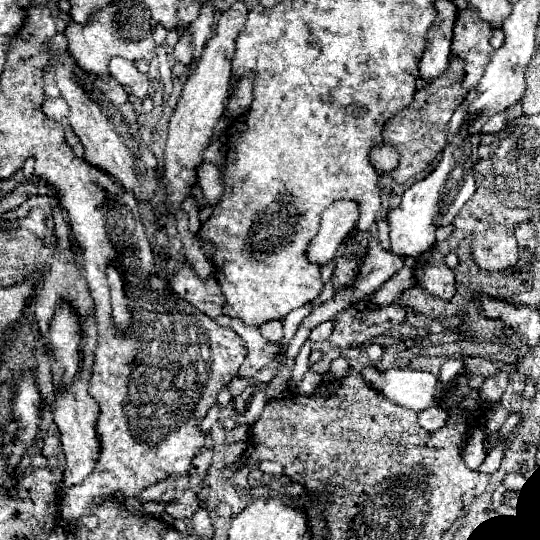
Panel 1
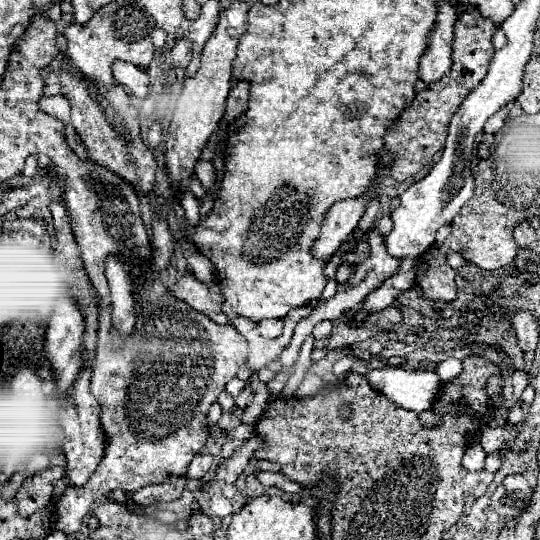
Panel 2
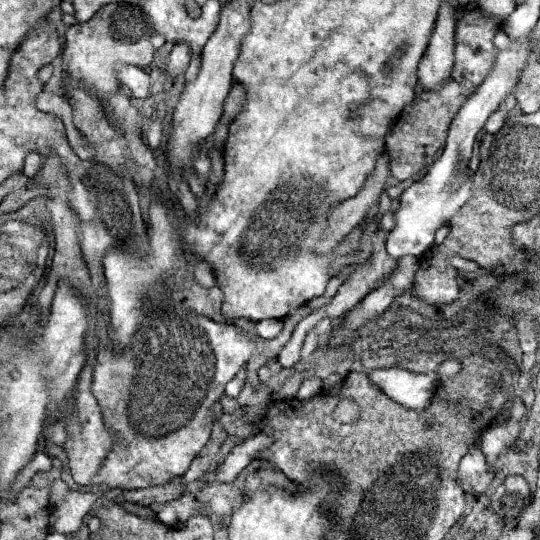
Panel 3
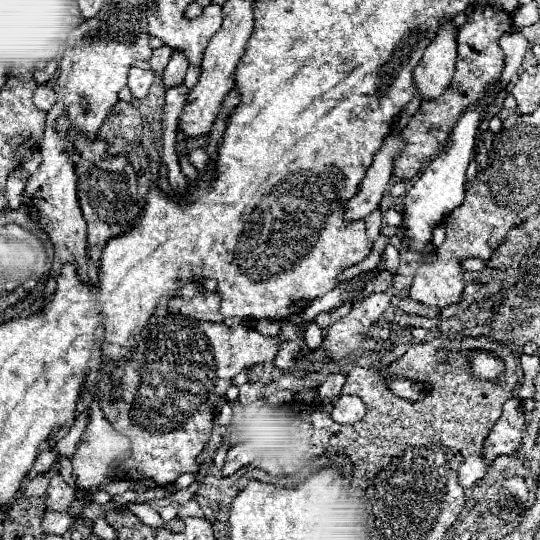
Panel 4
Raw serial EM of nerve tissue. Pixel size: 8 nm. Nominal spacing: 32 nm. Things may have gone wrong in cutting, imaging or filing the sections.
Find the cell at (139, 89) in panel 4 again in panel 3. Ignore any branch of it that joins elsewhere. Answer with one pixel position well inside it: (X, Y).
(139, 82)

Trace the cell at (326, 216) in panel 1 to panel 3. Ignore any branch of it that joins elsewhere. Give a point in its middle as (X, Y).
(352, 213)

